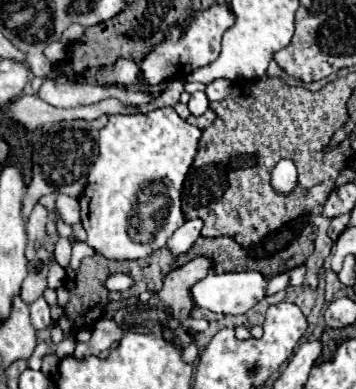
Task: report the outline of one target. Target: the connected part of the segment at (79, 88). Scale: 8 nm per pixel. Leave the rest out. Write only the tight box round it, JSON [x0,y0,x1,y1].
[38,79,160,107]

